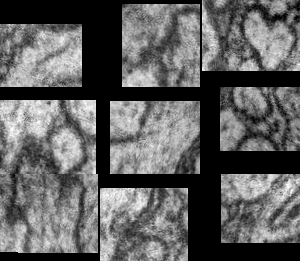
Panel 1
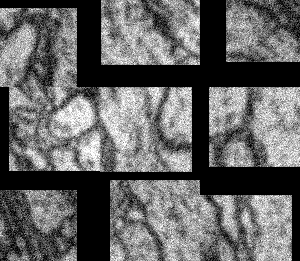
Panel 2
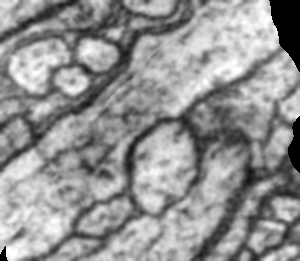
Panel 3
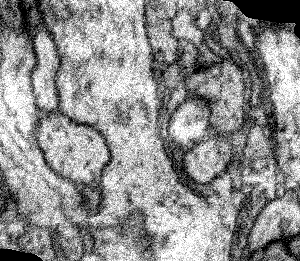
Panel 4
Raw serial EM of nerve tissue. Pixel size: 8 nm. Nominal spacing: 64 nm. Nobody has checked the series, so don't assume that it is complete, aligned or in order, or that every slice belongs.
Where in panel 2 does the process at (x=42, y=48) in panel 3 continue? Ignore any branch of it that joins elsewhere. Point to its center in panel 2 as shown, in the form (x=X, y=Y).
(x=46, y=206)

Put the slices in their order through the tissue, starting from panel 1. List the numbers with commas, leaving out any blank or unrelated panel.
1, 2, 4, 3

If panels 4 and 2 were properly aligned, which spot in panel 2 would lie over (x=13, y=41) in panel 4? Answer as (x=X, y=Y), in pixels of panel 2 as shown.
(x=261, y=236)

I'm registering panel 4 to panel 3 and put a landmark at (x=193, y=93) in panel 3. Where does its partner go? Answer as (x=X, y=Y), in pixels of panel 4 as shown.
(x=112, y=190)

